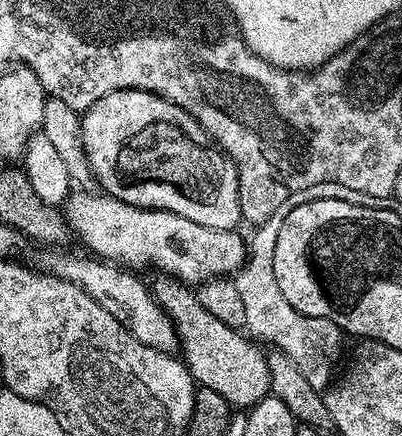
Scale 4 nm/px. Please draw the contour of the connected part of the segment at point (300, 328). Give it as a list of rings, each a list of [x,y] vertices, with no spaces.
[[[278,212],[252,230],[253,238],[248,238],[245,262],[232,281],[243,299],[246,316],[244,328],[248,336],[287,355],[308,383],[311,383],[311,387],[325,391],[335,377],[333,368],[341,357],[343,331],[335,323],[331,323],[331,319],[303,315],[295,311],[295,307],[287,303],[287,299],[283,299],[283,291],[279,291],[279,283],[275,283],[275,239],[279,239],[281,218],[282,214]]]

